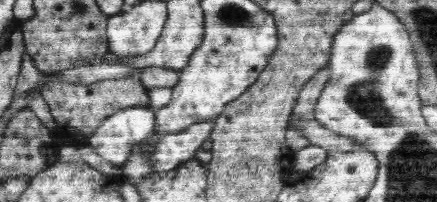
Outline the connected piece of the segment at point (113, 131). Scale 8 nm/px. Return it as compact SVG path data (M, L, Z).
M129 107L104 118L87 144L104 161L122 168L132 153L132 147L150 137L156 137L154 109Z

